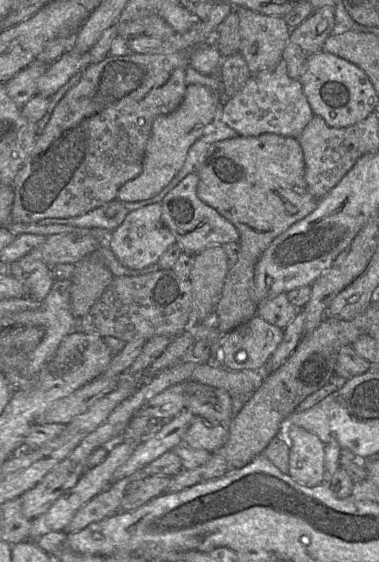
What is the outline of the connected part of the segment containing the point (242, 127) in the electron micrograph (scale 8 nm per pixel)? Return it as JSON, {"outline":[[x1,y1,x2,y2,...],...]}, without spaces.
{"outline":[[283,59,268,72,252,74,235,96,224,101,222,109,223,121,239,136,245,137,274,133,297,138,313,116,301,81,289,77]]}

